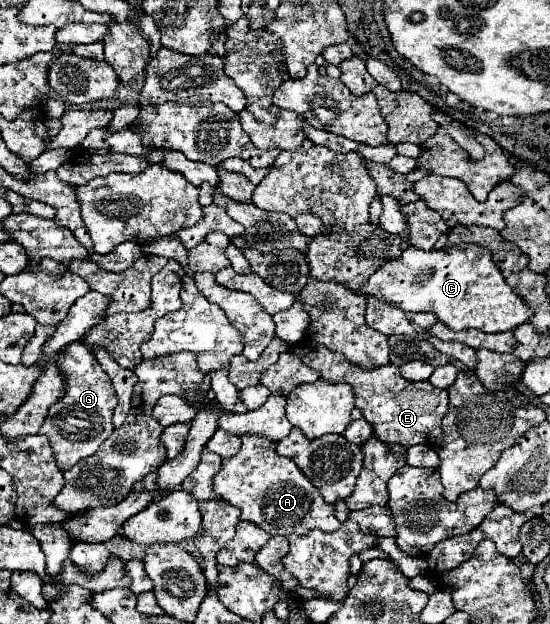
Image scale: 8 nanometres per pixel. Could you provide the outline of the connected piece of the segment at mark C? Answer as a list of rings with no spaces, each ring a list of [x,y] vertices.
[[[476,244],[448,246],[446,250],[430,250],[430,252],[410,246],[404,250],[400,260],[392,260],[386,266],[382,266],[376,274],[372,274],[360,290],[364,296],[382,298],[384,302],[390,302],[392,306],[398,306],[406,312],[434,312],[438,320],[454,332],[468,330],[468,328],[476,328],[482,332],[494,332],[494,334],[508,332],[532,318],[532,310],[506,284],[500,268],[492,260],[492,254],[486,248],[476,246]]]

